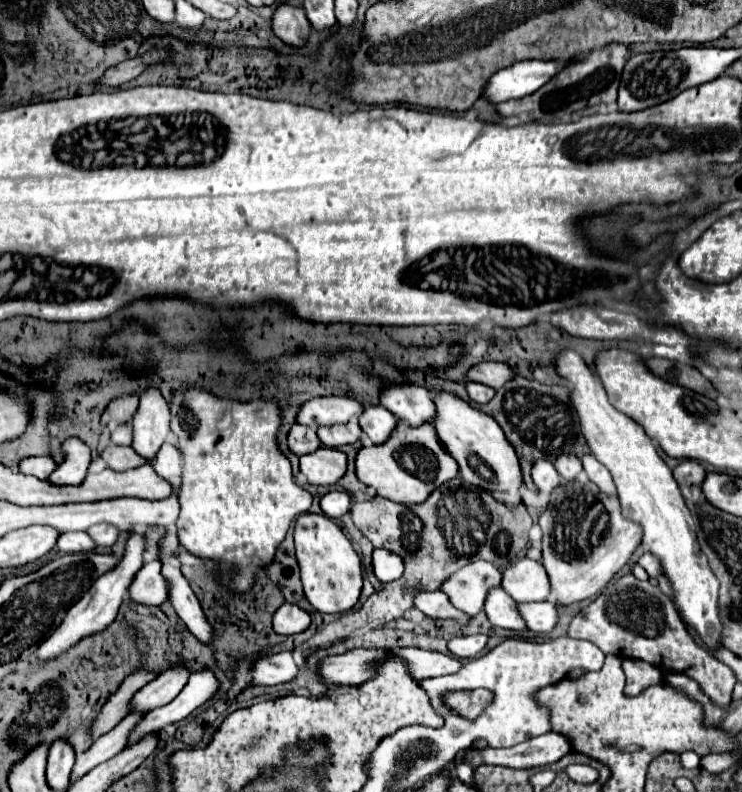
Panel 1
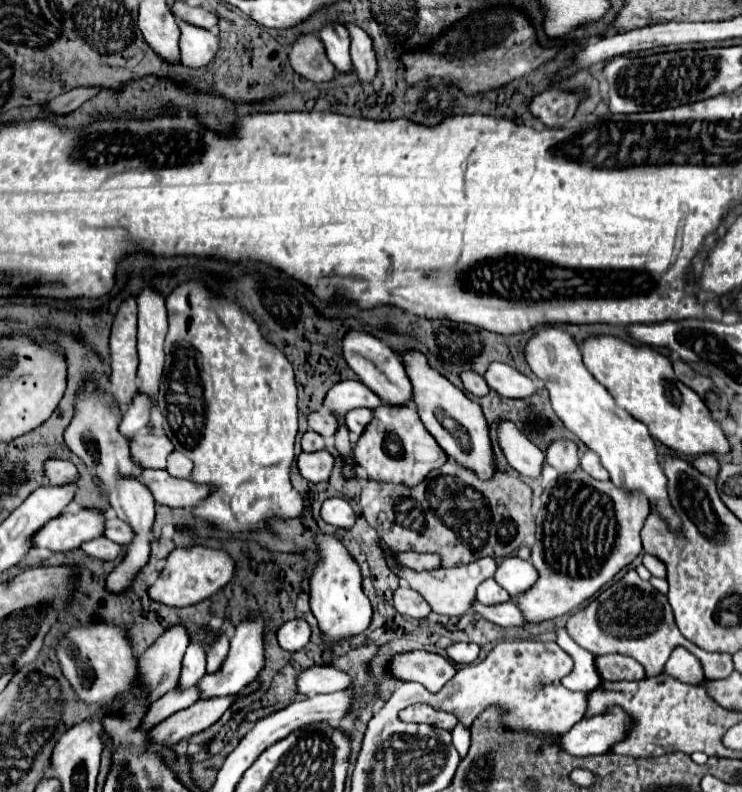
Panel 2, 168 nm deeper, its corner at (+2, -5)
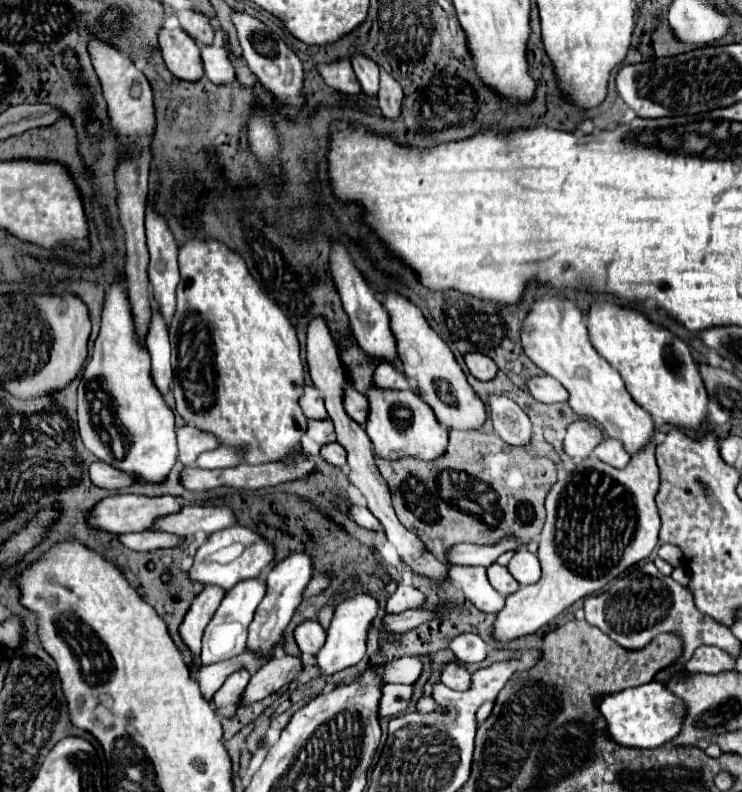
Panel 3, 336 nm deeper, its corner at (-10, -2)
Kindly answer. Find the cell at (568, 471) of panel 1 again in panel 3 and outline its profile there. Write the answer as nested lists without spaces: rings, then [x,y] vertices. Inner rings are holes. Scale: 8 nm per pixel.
[[[580,419],[568,427],[566,437],[564,437],[564,451],[570,457],[584,459],[584,457],[590,457],[594,447],[602,441],[604,441],[602,429],[596,423],[592,423],[590,419]]]

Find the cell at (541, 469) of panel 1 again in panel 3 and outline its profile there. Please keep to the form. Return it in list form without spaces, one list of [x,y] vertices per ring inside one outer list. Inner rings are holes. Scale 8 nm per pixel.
[[[506,395],[488,397],[490,419],[496,433],[510,445],[530,445],[532,423],[528,415]]]

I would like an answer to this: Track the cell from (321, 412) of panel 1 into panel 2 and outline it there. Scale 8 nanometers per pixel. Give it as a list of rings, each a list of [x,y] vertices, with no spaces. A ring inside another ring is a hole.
[[[344,380],[344,382],[334,384],[328,390],[322,406],[328,412],[332,412],[334,416],[344,420],[344,416],[350,410],[356,410],[356,408],[370,408],[370,410],[374,410],[374,408],[382,406],[382,400],[376,398],[376,394],[370,392],[362,382]]]

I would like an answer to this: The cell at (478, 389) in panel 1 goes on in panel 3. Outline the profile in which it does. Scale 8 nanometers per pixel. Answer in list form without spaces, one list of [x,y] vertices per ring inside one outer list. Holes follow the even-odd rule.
[[[470,353],[468,357],[464,357],[470,373],[480,379],[480,381],[490,381],[494,379],[498,367],[496,363],[492,363],[492,359],[488,359],[488,355],[480,355],[480,353]]]

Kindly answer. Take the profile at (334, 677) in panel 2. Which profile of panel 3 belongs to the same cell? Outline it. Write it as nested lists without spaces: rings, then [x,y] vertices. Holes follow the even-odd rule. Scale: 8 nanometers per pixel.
[[[400,657],[386,663],[382,669],[382,677],[388,683],[416,683],[422,675],[422,661],[418,657]]]

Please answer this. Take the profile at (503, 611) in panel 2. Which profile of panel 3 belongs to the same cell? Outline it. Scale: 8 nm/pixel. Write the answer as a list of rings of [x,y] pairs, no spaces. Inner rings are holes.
[[[450,563],[448,577],[480,611],[498,613],[504,607],[504,597],[488,583],[486,567],[460,567]]]

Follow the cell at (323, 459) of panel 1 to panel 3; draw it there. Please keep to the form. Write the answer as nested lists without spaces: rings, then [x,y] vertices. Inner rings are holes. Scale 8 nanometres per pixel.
[[[338,441],[324,445],[320,453],[322,453],[322,457],[324,457],[328,463],[332,463],[332,465],[336,465],[336,467],[344,467],[344,465],[346,465],[346,451],[344,451],[344,447],[342,447]]]

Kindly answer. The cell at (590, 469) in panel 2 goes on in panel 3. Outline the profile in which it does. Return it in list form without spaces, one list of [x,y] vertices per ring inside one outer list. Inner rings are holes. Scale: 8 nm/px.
[[[604,439],[594,449],[594,455],[612,467],[624,467],[630,461],[630,455],[628,455],[628,451],[624,451],[624,445],[616,443],[614,439]]]

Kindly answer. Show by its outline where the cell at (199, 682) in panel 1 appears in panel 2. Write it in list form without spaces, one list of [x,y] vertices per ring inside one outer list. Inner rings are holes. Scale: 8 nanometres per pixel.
[[[256,618],[252,622],[242,622],[236,626],[234,636],[230,638],[230,650],[228,650],[228,658],[224,660],[224,666],[220,666],[220,670],[216,674],[204,674],[204,678],[198,682],[200,690],[204,690],[204,694],[200,694],[200,700],[234,696],[240,690],[244,690],[244,686],[248,686],[256,678],[256,674],[264,666],[262,632],[264,632],[264,624],[260,618]]]

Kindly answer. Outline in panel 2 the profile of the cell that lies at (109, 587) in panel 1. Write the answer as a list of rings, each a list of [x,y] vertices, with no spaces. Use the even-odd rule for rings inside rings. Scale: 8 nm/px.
[[[84,382],[80,394],[76,396],[76,416],[64,434],[66,444],[78,458],[84,460],[88,468],[96,468],[96,476],[100,478],[100,482],[108,486],[108,498],[118,518],[128,522],[134,530],[134,540],[126,546],[124,560],[106,578],[106,590],[114,594],[126,592],[136,580],[136,576],[142,572],[142,568],[148,564],[152,524],[154,524],[154,504],[156,504],[148,488],[136,480],[136,474],[140,474],[142,468],[130,460],[128,438],[124,438],[118,432],[118,424],[120,424],[120,416],[112,412],[110,404],[102,398],[100,392],[96,392],[96,388],[90,382]]]

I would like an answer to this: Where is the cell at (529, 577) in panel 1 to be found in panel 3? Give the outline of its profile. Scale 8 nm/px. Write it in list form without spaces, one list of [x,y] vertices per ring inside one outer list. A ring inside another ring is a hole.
[[[524,545],[516,551],[514,559],[508,563],[508,571],[520,585],[530,585],[540,579],[540,561]]]

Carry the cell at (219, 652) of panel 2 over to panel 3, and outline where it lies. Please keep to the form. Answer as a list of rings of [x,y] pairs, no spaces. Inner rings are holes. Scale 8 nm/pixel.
[[[238,671],[238,673],[232,673],[224,685],[216,691],[216,695],[212,697],[216,709],[220,711],[222,717],[234,717],[238,707],[240,707],[240,701],[242,701],[242,695],[244,695],[244,689],[248,685],[248,679],[250,679],[250,673],[248,671]]]

